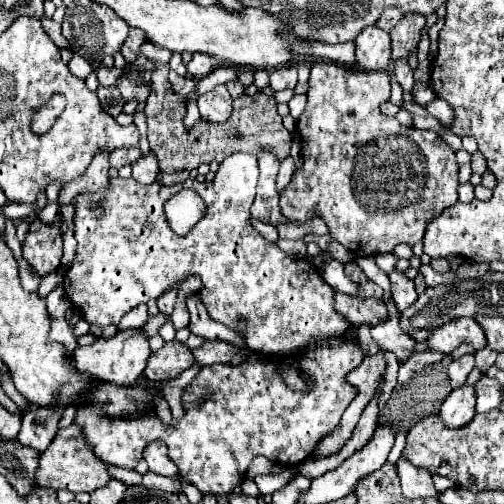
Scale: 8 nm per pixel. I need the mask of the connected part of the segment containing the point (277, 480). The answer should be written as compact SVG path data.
M285 468L279 476L273 476L273 474L267 474L267 476L257 476L255 482L259 486L261 492L275 492L279 488L283 488L287 484L287 480L291 478L291 468Z

